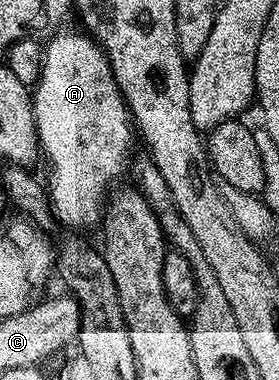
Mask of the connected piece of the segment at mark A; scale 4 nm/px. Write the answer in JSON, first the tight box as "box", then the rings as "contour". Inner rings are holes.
{"box":[31,31,135,228],"contour":[[[58,31],[48,41],[50,44],[44,45],[41,71],[37,74],[37,83],[31,92],[33,127],[37,129],[40,155],[43,160],[45,156],[45,164],[49,167],[47,195],[49,203],[53,205],[56,223],[66,224],[69,228],[89,228],[96,220],[98,223],[102,219],[111,192],[109,184],[116,185],[116,180],[124,172],[126,175],[130,167],[129,147],[133,144],[133,136],[135,140],[135,125],[104,50],[84,31],[65,31]]]}

